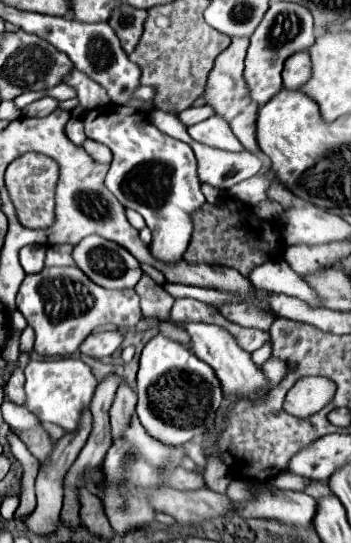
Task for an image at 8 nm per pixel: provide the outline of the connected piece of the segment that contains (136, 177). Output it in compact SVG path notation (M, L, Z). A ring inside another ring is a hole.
M106 105L84 113L84 131L88 139L104 143L114 159L104 185L118 201L140 213L152 231L152 255L160 261L178 261L192 237L192 213L204 205L200 179L196 175L196 159L188 145L160 133L148 119L130 107Z

